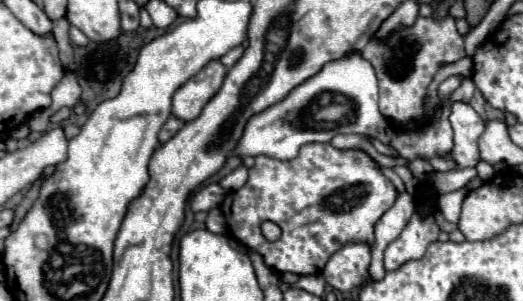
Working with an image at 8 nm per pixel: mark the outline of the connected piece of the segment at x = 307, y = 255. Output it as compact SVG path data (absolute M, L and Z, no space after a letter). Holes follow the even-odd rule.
M312 143L312 145L304 145L304 147L300 149L300 155L294 157L292 161L280 161L280 159L272 159L272 157L264 157L264 155L256 157L256 165L250 169L250 177L248 177L246 185L240 187L238 193L234 191L232 195L226 195L226 199L222 201L222 207L220 207L220 209L222 209L222 215L224 215L224 219L226 219L226 225L228 225L230 233L232 233L238 241L242 241L246 247L256 249L256 251L264 257L264 263L266 263L270 269L274 269L274 271L278 271L278 273L290 271L290 273L296 273L296 275L314 275L314 273L318 273L318 269L322 269L322 267L326 265L328 257L330 257L332 253L336 253L340 247L344 247L346 243L368 243L368 245L374 245L374 225L376 225L378 219L394 205L394 201L396 201L396 187L392 187L392 183L390 183L390 181L384 177L384 173L380 171L380 165L378 165L366 151L362 151L362 149L342 149L342 151L340 151L340 149L334 149L330 143ZM266 219L270 219L270 221L274 221L274 223L278 223L278 225L282 227L282 237L280 237L278 241L274 241L274 243L266 241L266 239L262 237L262 233L260 233L260 223L266 221Z

